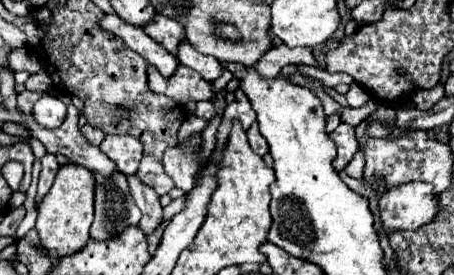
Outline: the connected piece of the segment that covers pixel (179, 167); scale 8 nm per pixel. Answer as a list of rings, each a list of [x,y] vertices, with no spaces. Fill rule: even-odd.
[[[197,133],[187,143],[167,149],[163,155],[165,173],[173,179],[175,187],[183,189],[185,193],[193,189],[193,177],[199,171],[199,155],[197,155],[199,143],[201,143],[201,135]]]

